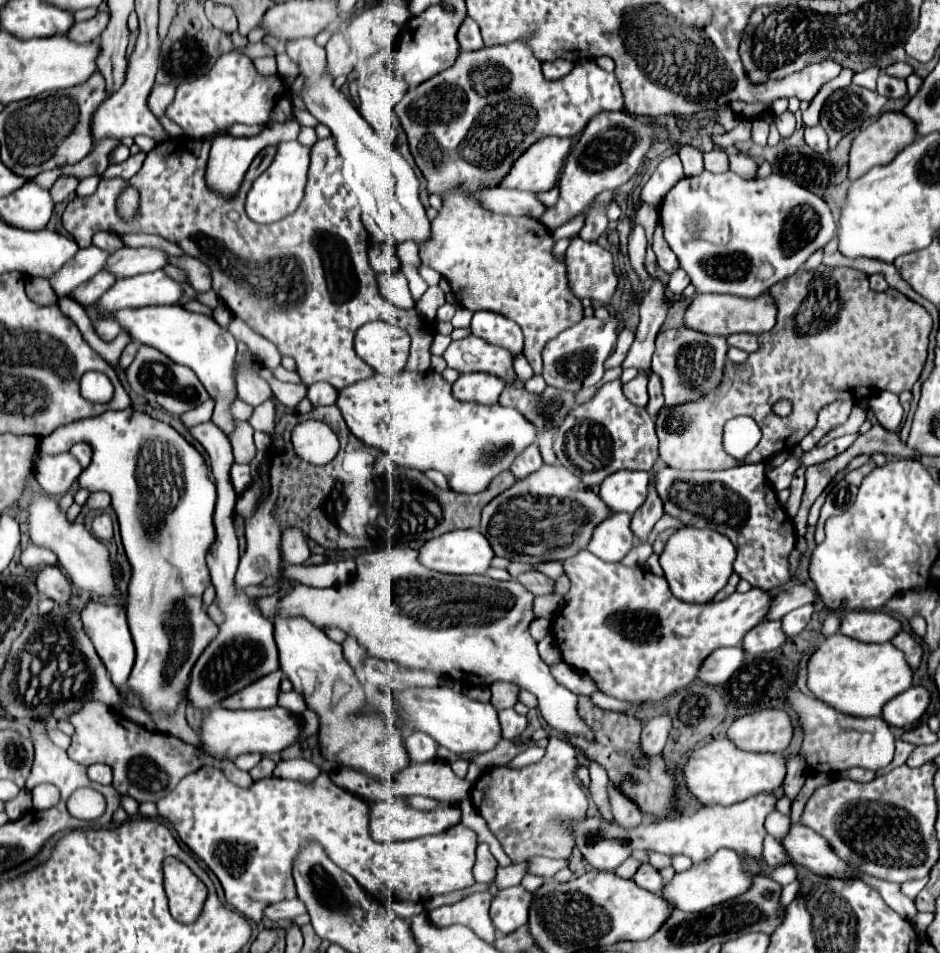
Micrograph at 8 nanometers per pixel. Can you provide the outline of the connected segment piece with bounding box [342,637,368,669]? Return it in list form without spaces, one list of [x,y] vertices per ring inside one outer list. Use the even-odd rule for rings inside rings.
[[[346,637],[346,641],[342,643],[342,651],[344,651],[346,661],[348,661],[354,669],[358,669],[360,663],[368,657],[366,651],[364,651],[364,647],[360,647],[360,645],[356,643],[356,639],[350,639],[350,637]]]

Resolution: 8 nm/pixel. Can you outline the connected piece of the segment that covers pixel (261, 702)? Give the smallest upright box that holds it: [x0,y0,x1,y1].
[222,671,280,709]

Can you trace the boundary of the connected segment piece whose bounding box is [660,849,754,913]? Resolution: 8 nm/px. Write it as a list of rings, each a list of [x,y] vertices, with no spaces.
[[[720,849],[710,859],[702,861],[702,863],[694,863],[690,869],[676,873],[672,877],[672,881],[668,881],[664,885],[660,897],[666,899],[674,909],[694,913],[694,911],[704,911],[712,905],[724,903],[726,899],[740,895],[742,891],[746,891],[746,887],[750,887],[752,879],[754,879],[752,875],[746,875],[746,871],[742,871],[740,859],[738,859],[738,855],[734,855],[734,851]]]

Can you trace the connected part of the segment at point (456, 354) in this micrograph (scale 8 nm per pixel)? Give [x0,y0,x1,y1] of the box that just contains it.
[444,335,516,385]

